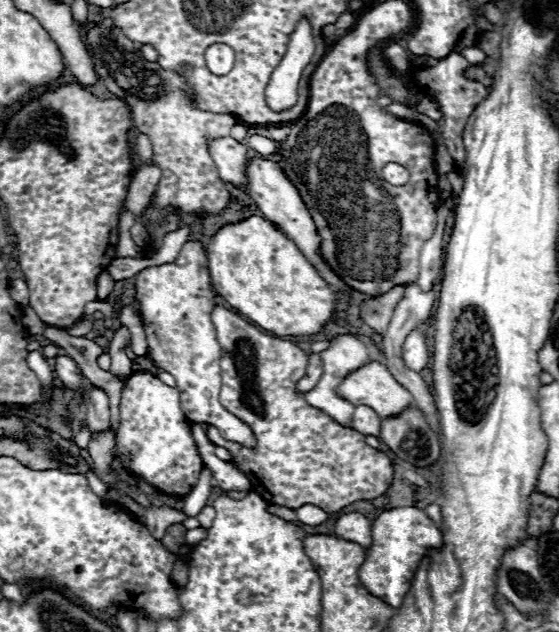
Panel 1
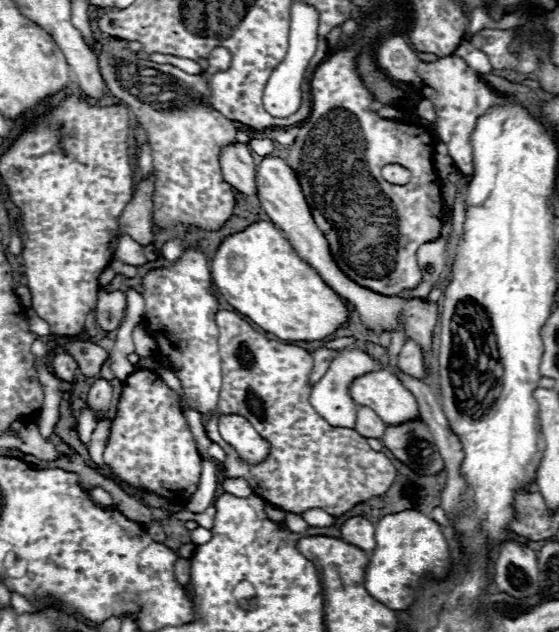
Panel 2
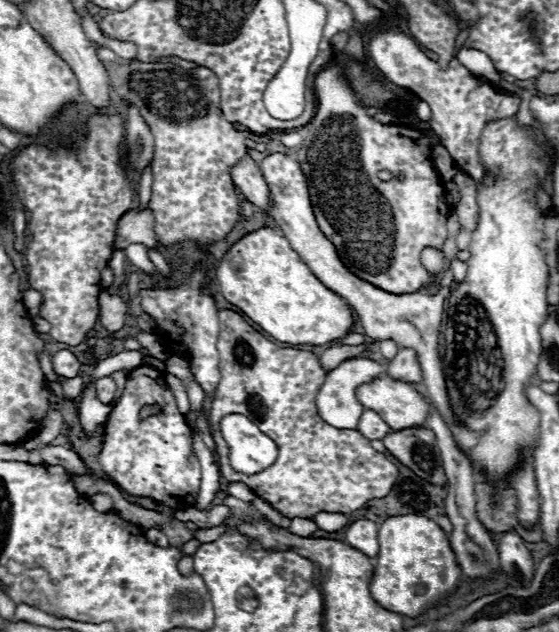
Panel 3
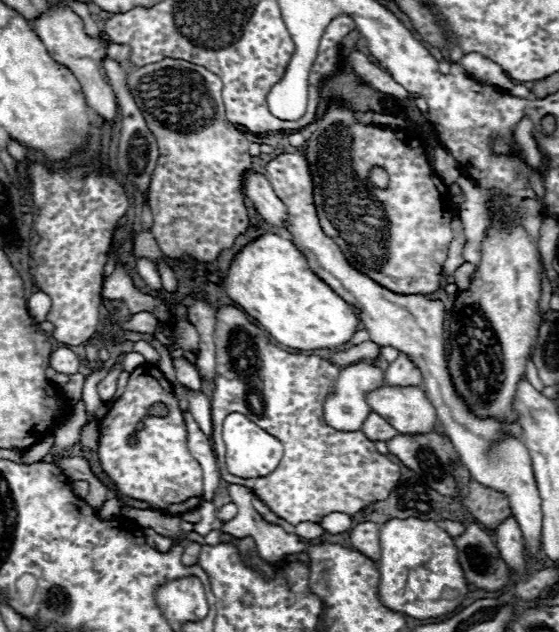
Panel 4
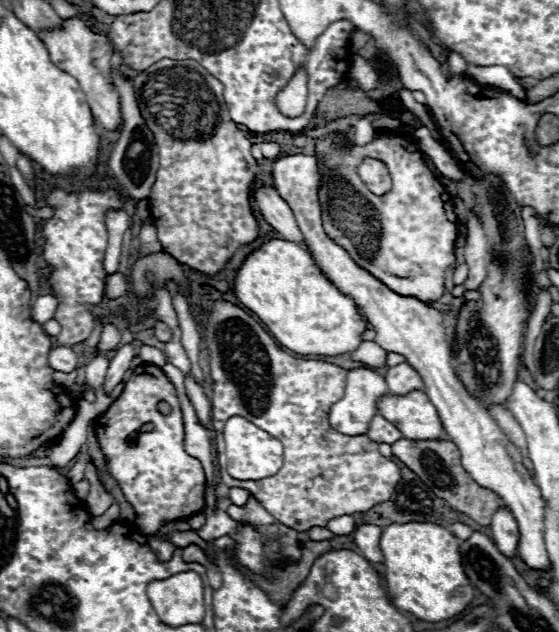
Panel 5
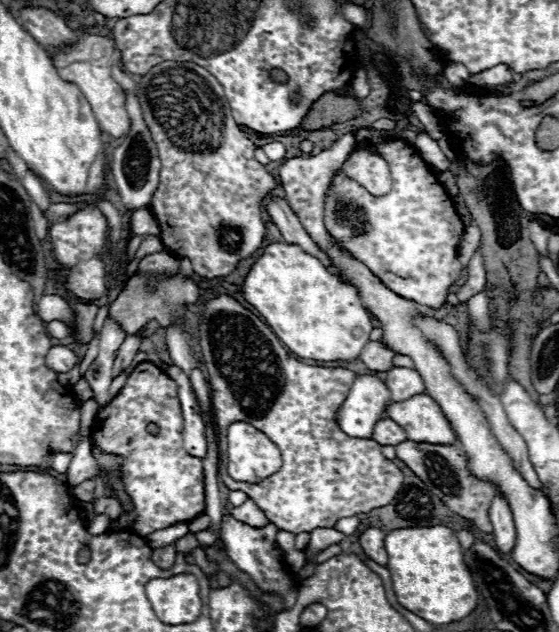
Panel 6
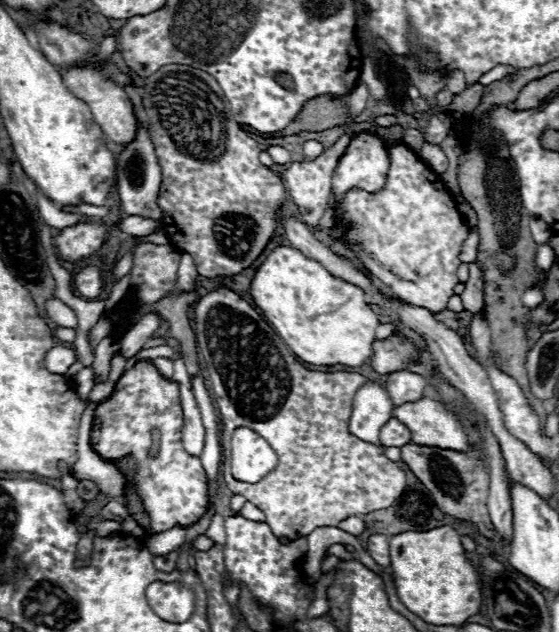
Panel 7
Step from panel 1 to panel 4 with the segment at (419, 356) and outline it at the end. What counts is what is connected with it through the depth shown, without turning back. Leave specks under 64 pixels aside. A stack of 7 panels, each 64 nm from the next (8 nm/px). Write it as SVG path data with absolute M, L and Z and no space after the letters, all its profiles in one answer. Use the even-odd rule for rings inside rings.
M398 354L398 358L386 368L384 380L390 386L420 386L422 384L422 374L416 368L416 364L406 356Z

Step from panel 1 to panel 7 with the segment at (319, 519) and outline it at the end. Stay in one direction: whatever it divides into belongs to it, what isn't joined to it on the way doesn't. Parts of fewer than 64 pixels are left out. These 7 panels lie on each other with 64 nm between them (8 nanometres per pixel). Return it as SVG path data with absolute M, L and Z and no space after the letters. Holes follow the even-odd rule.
M350 516L350 518L342 520L342 522L338 524L338 528L344 530L344 532L348 532L348 534L358 536L358 534L362 534L362 530L364 530L364 520L358 518L358 516Z

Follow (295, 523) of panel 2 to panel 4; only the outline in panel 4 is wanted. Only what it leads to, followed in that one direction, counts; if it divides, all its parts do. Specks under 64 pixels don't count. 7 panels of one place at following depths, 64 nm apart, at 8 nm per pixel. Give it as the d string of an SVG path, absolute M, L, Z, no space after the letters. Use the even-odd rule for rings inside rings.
M300 522L300 524L294 526L294 530L296 530L298 536L302 536L302 538L306 538L306 540L314 540L314 538L318 538L320 534L324 534L322 526L320 526L320 524L314 524L314 522Z

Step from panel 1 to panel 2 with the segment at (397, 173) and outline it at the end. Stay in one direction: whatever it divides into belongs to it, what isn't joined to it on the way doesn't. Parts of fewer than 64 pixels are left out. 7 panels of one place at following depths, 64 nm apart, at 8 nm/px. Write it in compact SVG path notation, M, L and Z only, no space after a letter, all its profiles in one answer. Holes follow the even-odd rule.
M388 164L382 168L382 178L388 180L390 184L406 184L410 180L410 172L402 168L400 164Z

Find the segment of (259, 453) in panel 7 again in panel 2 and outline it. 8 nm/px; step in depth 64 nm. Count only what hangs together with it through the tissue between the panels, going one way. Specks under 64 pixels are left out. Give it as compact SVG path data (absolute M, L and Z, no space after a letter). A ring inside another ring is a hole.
M222 414L218 422L218 430L220 430L220 436L230 446L234 446L240 454L248 454L248 456L242 456L244 460L260 462L268 456L268 450L270 450L268 442L262 440L262 436L258 436L254 426L242 416Z

